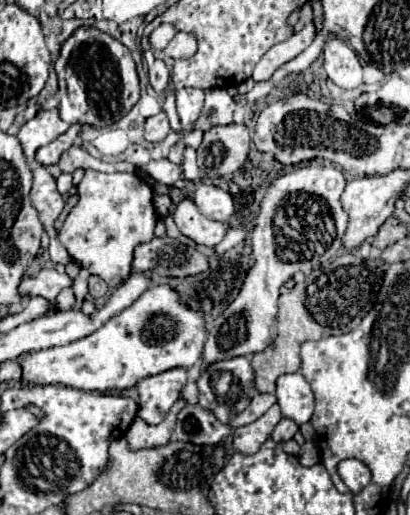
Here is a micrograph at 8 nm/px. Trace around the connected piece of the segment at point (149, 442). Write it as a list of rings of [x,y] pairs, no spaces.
[[[177,400],[173,404],[173,408],[169,410],[169,414],[163,418],[161,424],[157,426],[149,426],[145,422],[141,422],[141,418],[135,418],[133,424],[127,430],[127,442],[131,450],[141,450],[141,448],[155,448],[155,446],[163,446],[169,442],[171,438],[171,430],[175,426],[175,418],[177,412],[185,406],[183,400]]]

